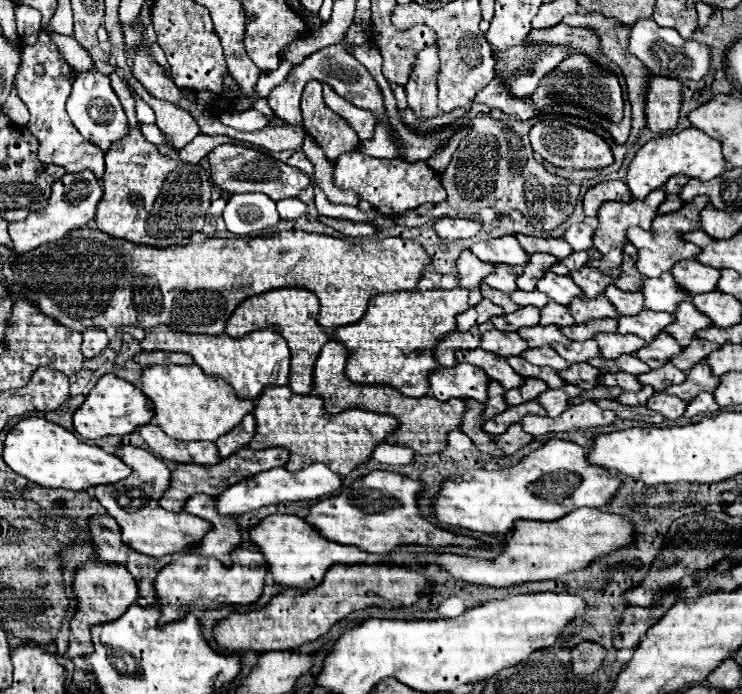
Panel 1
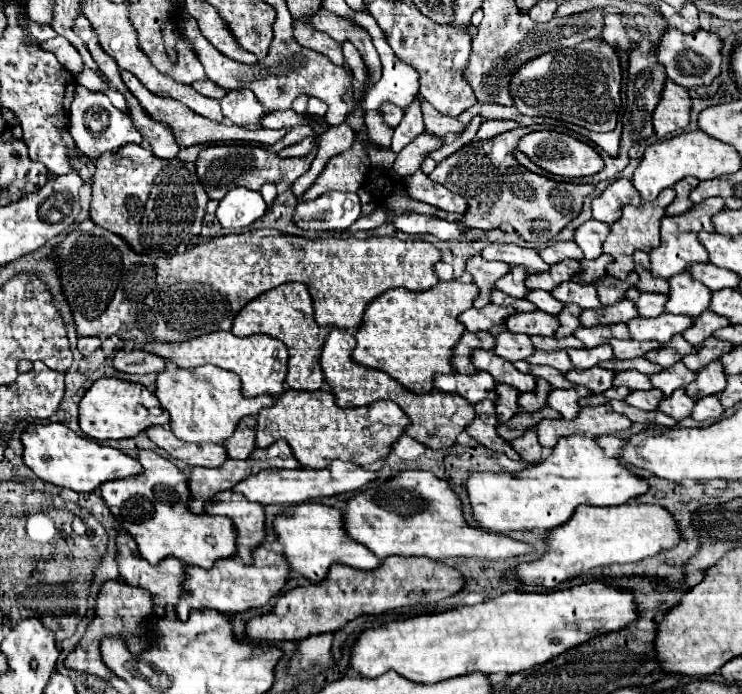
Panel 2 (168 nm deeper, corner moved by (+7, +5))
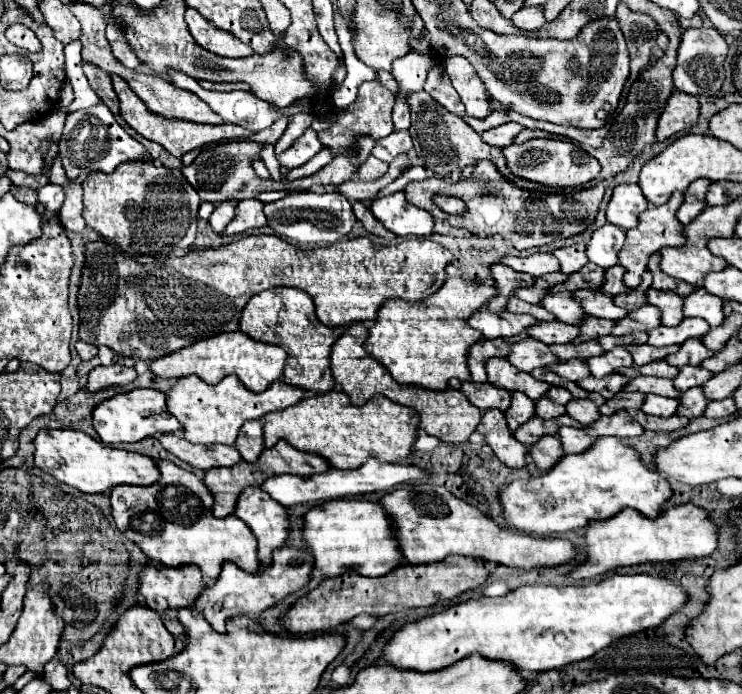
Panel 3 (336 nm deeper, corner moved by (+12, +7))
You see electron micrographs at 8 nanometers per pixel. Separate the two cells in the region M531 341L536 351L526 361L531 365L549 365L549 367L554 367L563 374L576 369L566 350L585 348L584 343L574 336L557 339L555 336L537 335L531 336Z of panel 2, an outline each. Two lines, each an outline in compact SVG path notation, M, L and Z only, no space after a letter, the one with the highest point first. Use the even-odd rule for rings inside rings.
M531 336L531 341L536 350L555 351L555 350L569 350L572 348L581 349L585 348L584 343L577 339L577 337L570 336L562 339L557 337L544 337L544 336Z
M536 350L526 361L531 365L549 365L549 367L554 367L563 374L569 373L572 369L576 369L566 350L550 352Z

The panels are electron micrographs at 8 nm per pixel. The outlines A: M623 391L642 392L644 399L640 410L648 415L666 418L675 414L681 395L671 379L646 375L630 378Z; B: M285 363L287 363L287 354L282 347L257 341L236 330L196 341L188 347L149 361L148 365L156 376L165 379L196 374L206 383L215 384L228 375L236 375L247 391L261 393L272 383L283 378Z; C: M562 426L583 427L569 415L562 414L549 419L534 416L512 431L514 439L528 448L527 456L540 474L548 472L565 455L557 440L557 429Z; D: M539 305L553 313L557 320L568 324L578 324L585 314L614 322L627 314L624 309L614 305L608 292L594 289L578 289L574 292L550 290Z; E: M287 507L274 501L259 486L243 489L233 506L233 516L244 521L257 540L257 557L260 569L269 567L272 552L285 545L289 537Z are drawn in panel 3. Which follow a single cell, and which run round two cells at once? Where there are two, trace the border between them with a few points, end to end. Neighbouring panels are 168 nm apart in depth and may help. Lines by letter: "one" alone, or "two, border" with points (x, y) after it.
A: two, border (644, 396), (649, 393), (655, 393), (677, 399)
B: one
C: two, border (556, 436), (544, 434), (528, 448)
D: two, border (571, 292), (570, 295), (585, 313)
E: one

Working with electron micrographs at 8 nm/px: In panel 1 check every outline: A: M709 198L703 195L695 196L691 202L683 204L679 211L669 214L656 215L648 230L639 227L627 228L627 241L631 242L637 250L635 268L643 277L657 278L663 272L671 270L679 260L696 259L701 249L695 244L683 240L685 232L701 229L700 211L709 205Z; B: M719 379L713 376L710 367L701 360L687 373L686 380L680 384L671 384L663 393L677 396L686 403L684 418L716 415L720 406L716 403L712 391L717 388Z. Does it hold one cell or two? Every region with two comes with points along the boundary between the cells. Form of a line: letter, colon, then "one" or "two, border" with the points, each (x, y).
A: one
B: two, border (711, 392), (702, 390), (686, 403)

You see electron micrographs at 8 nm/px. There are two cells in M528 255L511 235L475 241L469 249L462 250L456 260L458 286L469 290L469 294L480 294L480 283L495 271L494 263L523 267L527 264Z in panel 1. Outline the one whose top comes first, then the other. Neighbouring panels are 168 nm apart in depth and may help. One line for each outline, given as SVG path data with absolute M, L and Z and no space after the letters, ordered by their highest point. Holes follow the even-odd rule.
M511 235L490 236L488 240L475 241L469 249L474 256L492 265L504 263L512 267L523 267L527 264L529 255Z
M464 249L456 260L458 286L469 290L469 294L480 294L480 283L495 271L494 266L474 256L470 249Z

